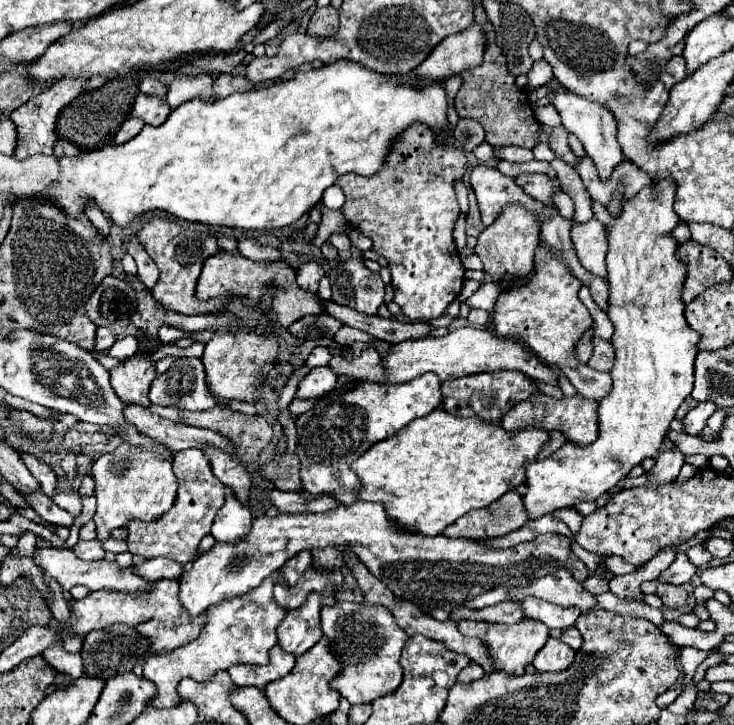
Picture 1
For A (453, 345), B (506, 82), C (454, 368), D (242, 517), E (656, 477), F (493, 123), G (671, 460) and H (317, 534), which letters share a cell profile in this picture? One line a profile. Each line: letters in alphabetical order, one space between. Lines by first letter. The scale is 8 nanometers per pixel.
A C
B F
D
E G
H

